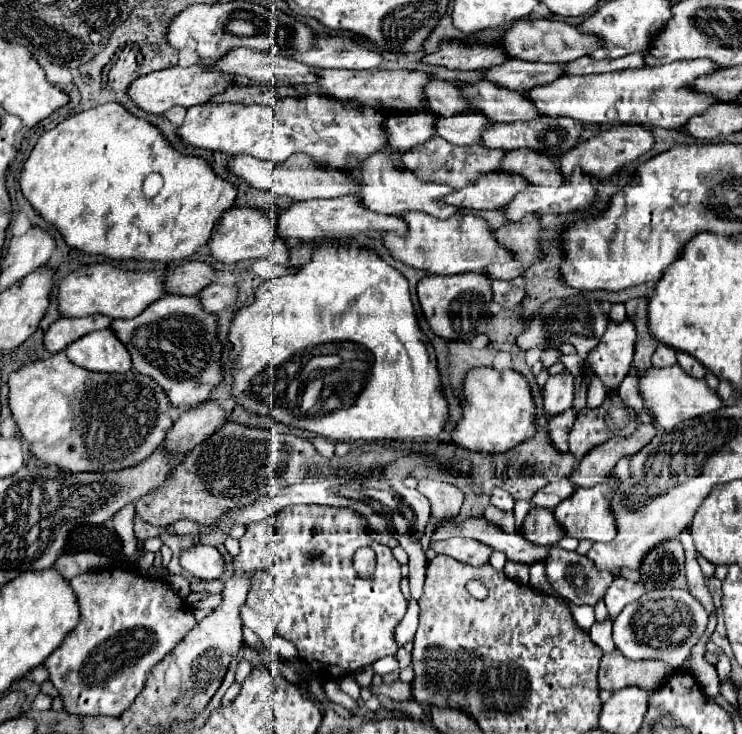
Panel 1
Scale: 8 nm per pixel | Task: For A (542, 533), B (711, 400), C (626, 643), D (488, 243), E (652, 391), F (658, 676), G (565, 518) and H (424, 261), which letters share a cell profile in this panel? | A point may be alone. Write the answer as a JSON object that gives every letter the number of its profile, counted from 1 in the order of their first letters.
{"A":1,"B":2,"C":3,"D":4,"E":2,"F":5,"G":6,"H":4}

